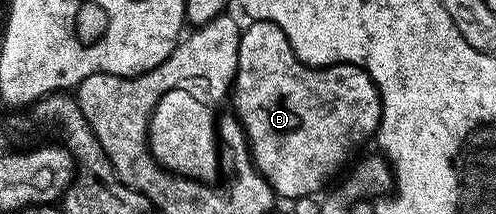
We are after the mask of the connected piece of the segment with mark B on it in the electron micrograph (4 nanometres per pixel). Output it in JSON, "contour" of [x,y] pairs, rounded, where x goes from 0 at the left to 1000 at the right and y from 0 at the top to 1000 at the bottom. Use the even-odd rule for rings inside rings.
{"contour":[[[504,93],[486,145],[486,196],[482,201],[482,266],[478,276],[478,346],[470,355],[466,402],[466,458],[470,453],[470,509],[478,523],[478,547],[486,561],[486,584],[494,598],[494,640],[502,654],[500,729],[508,734],[512,780],[526,804],[530,836],[548,874],[552,907],[560,925],[583,921],[629,921],[645,907],[657,879],[655,846],[663,846],[696,771],[696,748],[704,734],[710,696],[720,696],[736,654],[750,645],[758,626],[768,570],[768,449],[760,421],[760,397],[748,369],[740,327],[728,322],[722,304],[651,304],[633,313],[613,304],[595,257],[587,201],[579,201],[579,164],[554,107],[544,98]]]}

